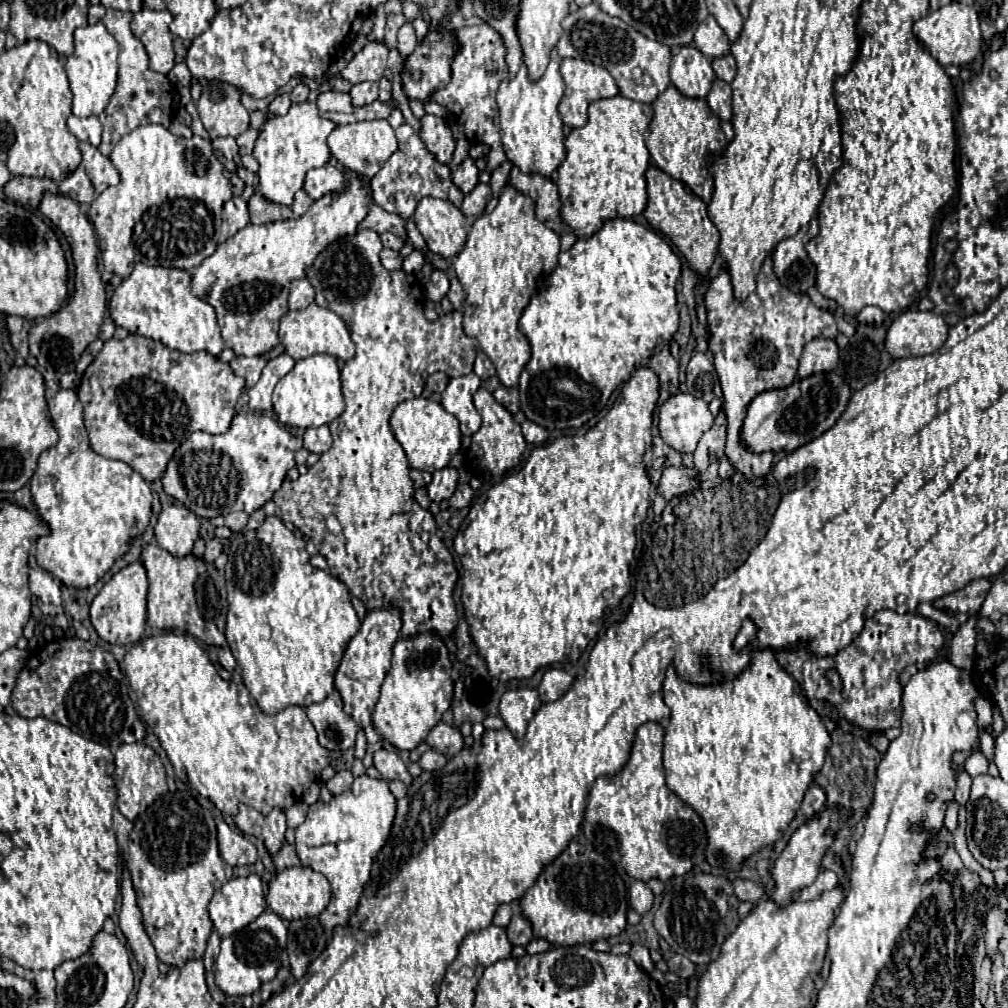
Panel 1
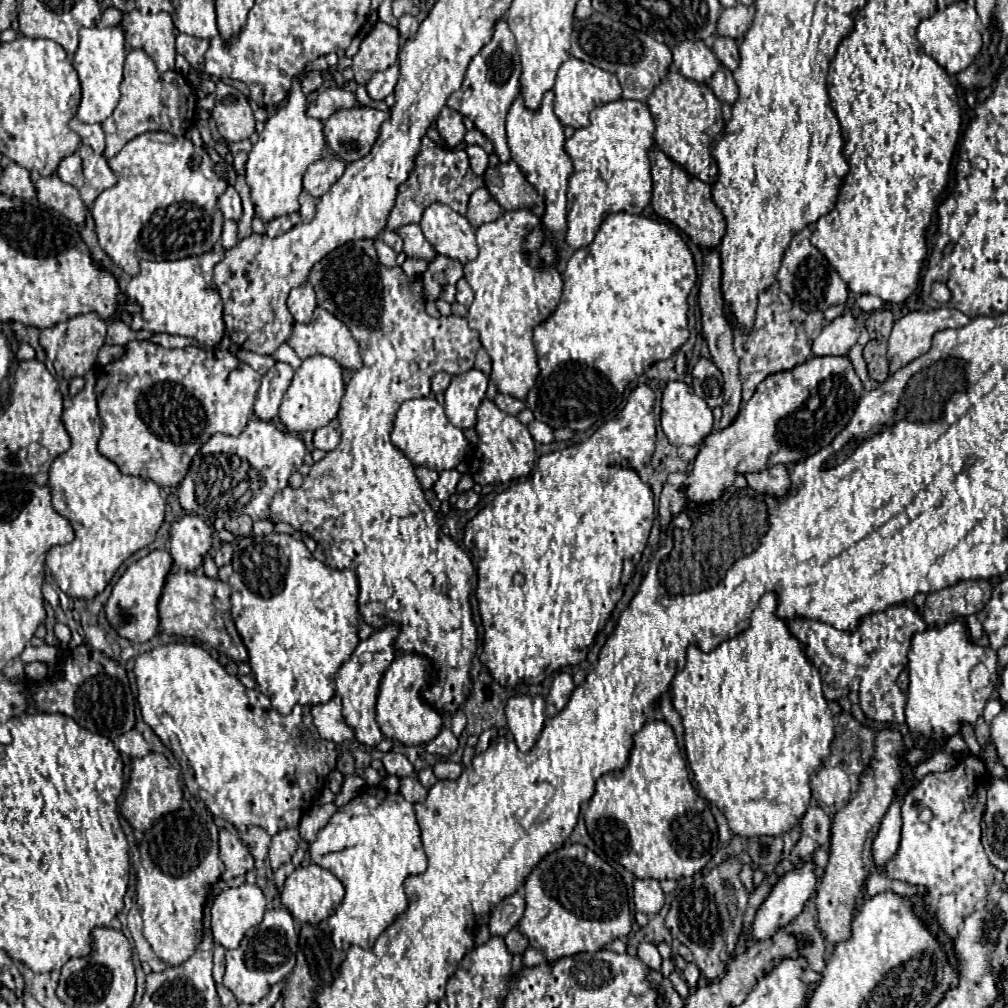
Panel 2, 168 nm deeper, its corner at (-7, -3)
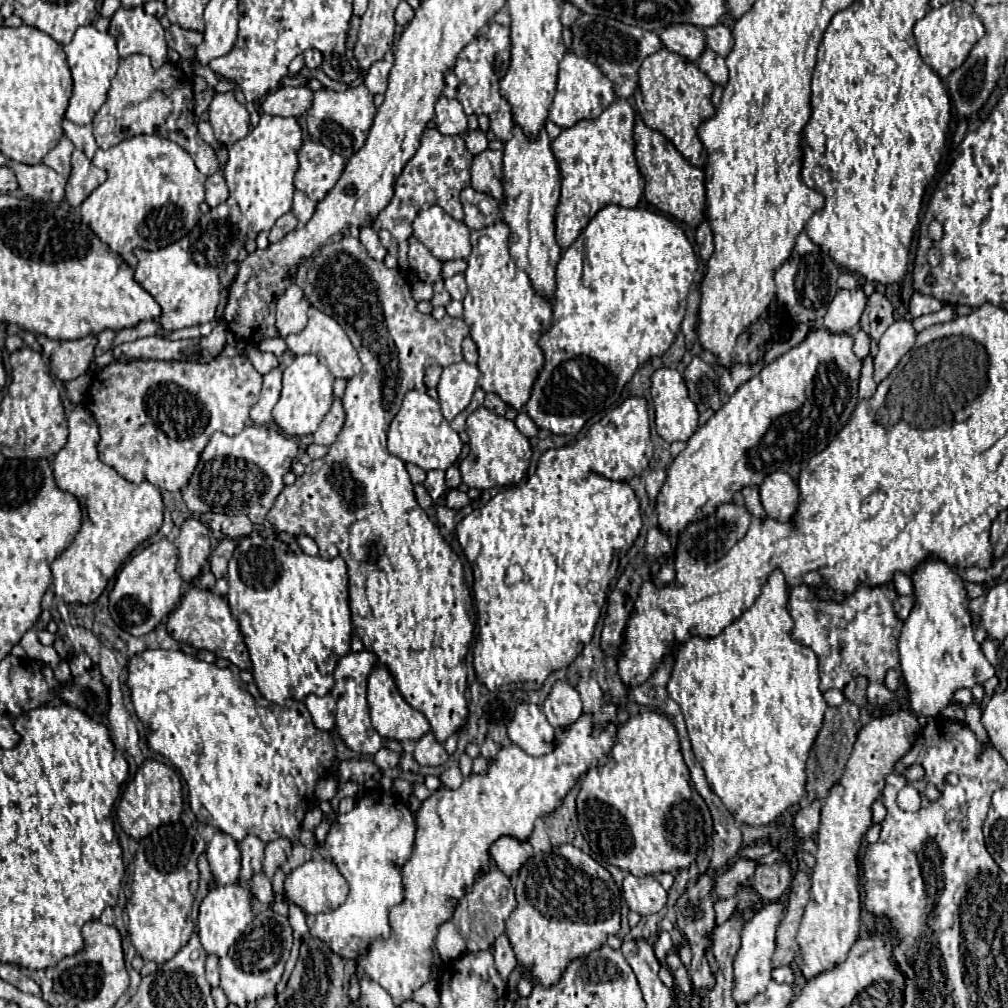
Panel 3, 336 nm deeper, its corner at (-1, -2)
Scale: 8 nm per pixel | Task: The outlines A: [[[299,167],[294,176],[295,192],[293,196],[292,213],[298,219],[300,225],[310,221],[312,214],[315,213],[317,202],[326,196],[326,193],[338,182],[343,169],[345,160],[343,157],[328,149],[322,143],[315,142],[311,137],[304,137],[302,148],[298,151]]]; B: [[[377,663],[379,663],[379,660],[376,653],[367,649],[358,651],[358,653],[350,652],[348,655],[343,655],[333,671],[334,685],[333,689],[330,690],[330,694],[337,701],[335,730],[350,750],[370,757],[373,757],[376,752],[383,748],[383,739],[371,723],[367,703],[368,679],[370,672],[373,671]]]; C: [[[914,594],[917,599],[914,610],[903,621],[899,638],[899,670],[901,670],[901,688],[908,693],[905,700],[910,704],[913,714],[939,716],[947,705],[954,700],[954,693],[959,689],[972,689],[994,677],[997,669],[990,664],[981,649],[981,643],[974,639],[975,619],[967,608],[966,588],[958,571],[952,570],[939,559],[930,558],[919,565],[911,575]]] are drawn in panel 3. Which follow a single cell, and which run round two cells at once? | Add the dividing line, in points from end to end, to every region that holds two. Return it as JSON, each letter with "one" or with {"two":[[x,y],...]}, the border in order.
{"A":{"two":[[295,190],[301,190],[316,202]]},"B":"one","C":"one"}

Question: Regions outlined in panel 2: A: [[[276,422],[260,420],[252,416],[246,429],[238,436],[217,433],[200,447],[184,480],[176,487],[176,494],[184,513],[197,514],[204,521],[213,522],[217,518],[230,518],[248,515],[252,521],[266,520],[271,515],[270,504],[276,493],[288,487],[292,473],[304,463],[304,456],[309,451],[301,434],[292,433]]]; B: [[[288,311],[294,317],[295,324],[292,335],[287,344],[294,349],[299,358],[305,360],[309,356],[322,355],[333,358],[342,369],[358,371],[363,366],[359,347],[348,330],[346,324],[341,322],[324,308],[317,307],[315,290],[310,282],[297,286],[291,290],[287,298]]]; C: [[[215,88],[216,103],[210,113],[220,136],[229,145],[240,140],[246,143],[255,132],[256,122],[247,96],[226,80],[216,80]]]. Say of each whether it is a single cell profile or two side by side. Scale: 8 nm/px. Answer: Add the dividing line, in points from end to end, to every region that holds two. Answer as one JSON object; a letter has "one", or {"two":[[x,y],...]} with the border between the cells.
{"A":"one","B":{"two":[[316,306],[310,321],[295,323]]},"C":"one"}

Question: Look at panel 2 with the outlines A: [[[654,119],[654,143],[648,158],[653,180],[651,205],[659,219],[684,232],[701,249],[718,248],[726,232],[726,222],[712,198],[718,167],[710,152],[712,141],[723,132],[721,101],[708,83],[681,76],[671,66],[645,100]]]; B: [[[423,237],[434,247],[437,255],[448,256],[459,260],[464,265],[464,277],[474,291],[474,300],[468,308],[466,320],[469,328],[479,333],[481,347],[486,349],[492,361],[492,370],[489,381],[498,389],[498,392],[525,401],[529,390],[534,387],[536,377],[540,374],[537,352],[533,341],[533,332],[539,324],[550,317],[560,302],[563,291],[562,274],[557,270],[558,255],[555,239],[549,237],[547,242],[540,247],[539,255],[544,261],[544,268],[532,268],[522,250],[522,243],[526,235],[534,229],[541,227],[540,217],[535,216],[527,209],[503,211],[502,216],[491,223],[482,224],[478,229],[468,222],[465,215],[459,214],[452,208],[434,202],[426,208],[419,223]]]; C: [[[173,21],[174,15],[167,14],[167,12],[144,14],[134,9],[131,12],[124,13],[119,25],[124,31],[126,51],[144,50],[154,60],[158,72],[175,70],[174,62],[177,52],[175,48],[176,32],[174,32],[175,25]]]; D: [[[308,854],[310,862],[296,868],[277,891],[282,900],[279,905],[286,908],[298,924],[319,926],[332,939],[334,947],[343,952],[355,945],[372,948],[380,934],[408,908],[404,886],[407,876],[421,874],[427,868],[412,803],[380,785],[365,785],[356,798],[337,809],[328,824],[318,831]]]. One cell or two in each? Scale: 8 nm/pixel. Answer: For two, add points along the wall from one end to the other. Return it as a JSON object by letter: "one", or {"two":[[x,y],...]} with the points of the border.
{"A":{"two":[[654,145],[659,147],[689,173],[711,185]]},"B":{"two":[[476,229],[474,234],[478,251],[476,256],[464,265]]},"C":"one","D":{"two":[[310,862],[329,869],[344,888],[343,899],[337,908],[317,925]]}}

